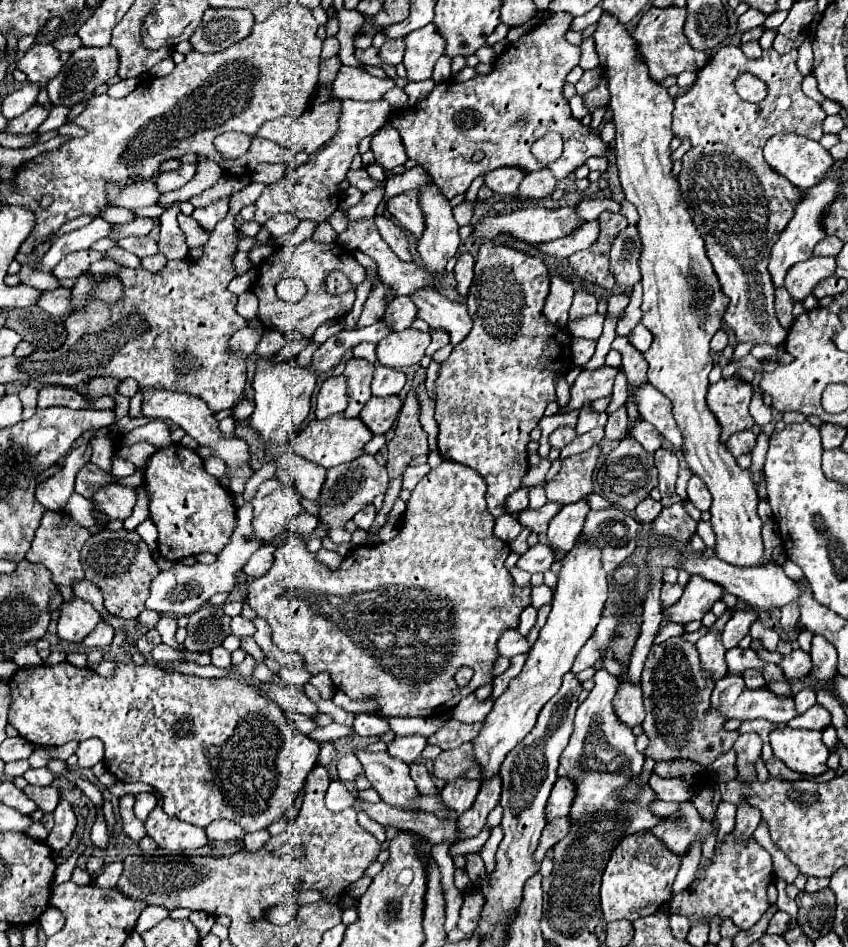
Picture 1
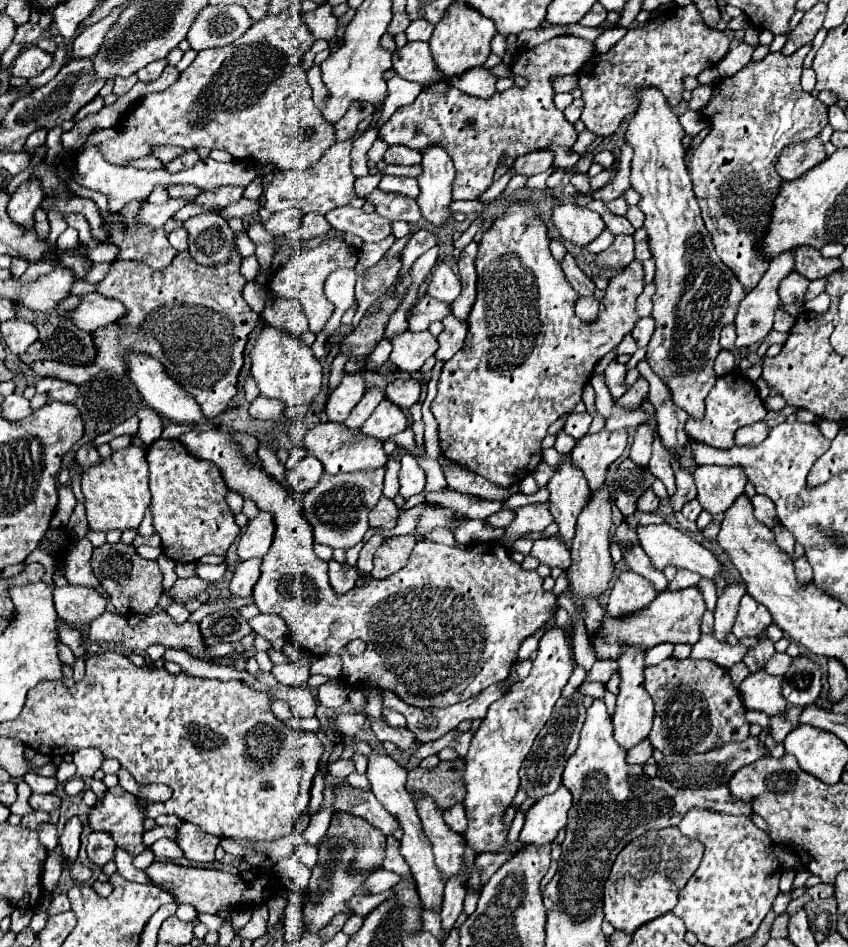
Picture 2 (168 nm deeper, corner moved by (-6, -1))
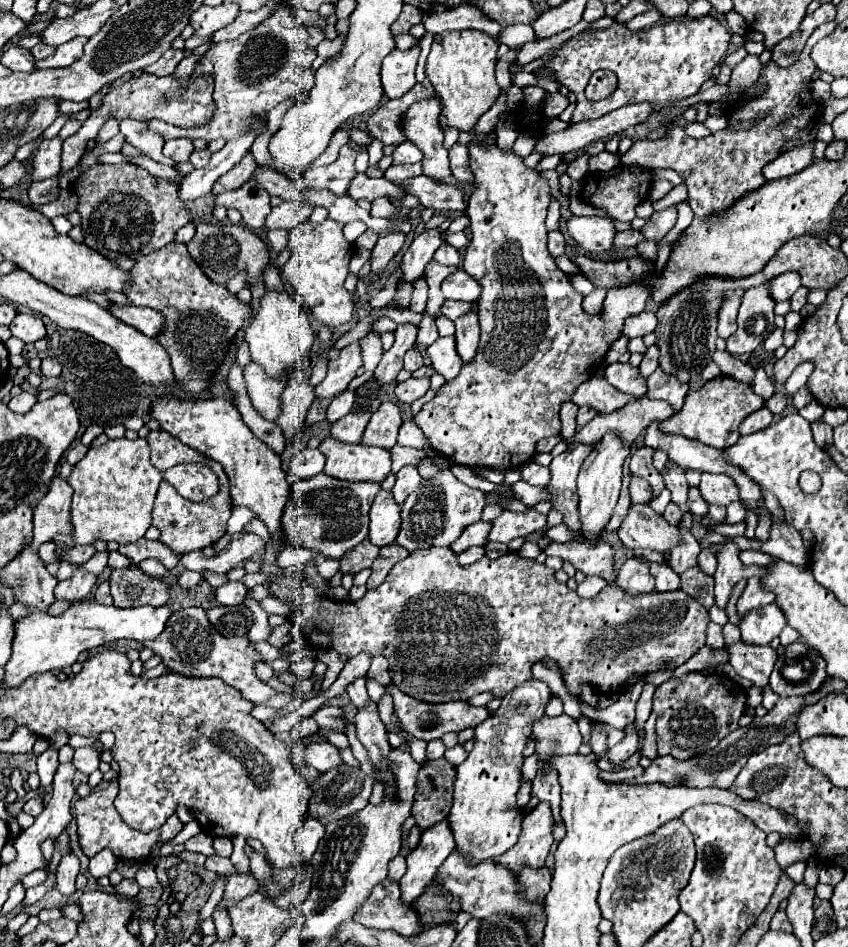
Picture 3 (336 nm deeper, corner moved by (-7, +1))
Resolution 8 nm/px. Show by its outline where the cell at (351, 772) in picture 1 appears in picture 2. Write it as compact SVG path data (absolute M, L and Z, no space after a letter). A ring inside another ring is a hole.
M337 759L327 765L327 771L329 771L329 775L333 775L337 779L345 779L349 773L355 771L355 767L353 767L351 759Z

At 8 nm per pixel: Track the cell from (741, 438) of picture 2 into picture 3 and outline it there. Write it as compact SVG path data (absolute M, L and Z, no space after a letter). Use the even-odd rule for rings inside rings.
M762 407L762 409L758 409L756 413L752 413L752 415L748 415L744 421L742 421L742 425L740 425L740 435L750 435L750 433L756 433L756 431L760 431L760 429L766 429L770 423L772 423L772 413L766 409L766 407Z

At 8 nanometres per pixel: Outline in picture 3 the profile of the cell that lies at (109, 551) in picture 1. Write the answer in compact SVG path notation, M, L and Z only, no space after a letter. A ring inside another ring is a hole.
M130 565L124 569L112 567L108 583L116 607L138 607L138 605L160 607L166 605L170 599L168 585L144 573L140 565Z

